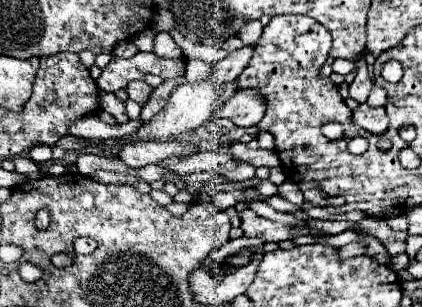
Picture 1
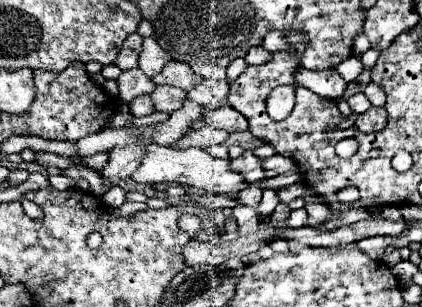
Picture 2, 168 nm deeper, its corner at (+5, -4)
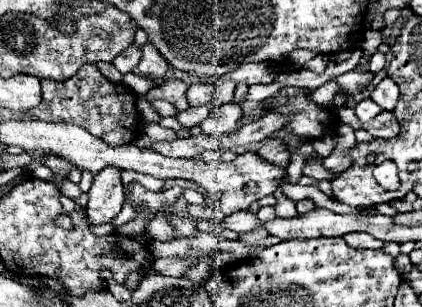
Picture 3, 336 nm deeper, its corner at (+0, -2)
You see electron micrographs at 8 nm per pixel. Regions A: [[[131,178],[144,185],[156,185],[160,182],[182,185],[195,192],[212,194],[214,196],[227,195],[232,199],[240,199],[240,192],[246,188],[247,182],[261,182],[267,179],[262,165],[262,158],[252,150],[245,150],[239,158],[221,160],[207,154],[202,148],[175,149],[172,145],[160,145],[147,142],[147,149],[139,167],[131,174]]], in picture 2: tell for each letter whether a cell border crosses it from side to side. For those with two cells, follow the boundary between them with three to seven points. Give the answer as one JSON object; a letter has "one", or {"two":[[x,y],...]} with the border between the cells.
{"A":{"two":[[230,160],[230,167],[248,181]]}}

